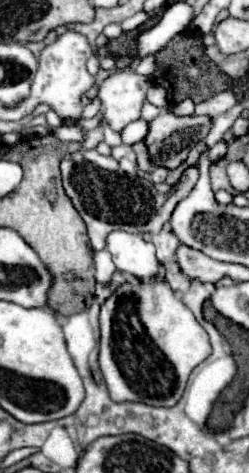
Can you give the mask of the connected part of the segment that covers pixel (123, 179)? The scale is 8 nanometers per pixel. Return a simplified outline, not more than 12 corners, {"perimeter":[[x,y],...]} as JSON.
{"perimeter":[[62,160],[64,190],[94,250],[112,230],[158,234],[194,190],[190,166],[166,196],[122,170]]}

